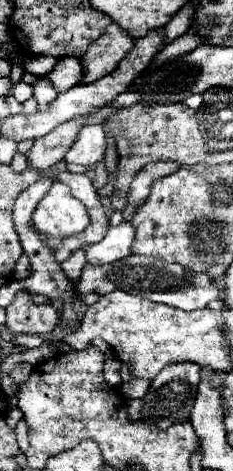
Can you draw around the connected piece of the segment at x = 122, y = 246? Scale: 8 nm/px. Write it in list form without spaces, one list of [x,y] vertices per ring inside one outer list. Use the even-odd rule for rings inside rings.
[[[124,221],[116,227],[110,227],[106,237],[100,243],[88,245],[86,255],[88,263],[102,265],[102,263],[112,263],[118,259],[124,259],[132,253],[132,243],[136,241],[136,229]]]

